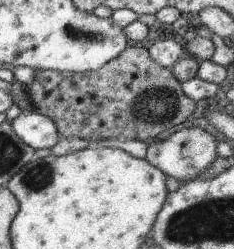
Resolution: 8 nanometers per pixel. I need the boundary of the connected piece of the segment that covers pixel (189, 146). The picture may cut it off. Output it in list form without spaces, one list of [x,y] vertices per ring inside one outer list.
[[[183,127],[171,135],[168,134],[165,139],[154,144],[148,143],[144,158],[166,176],[171,176],[184,184],[197,180],[197,175],[217,159],[217,152],[215,152],[217,143],[215,137],[201,127]]]

